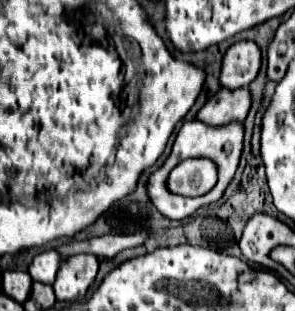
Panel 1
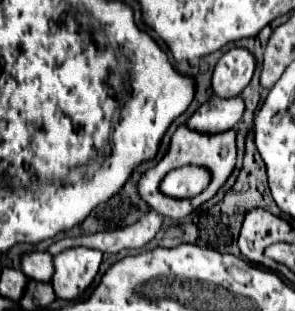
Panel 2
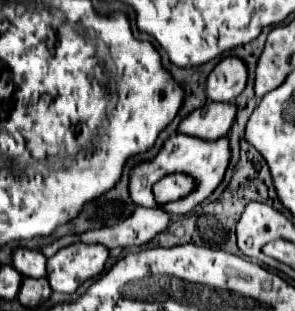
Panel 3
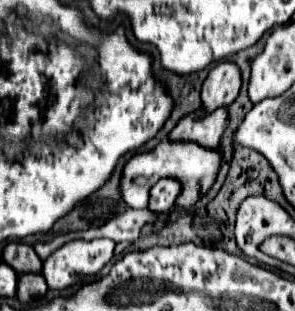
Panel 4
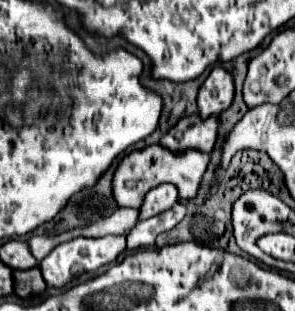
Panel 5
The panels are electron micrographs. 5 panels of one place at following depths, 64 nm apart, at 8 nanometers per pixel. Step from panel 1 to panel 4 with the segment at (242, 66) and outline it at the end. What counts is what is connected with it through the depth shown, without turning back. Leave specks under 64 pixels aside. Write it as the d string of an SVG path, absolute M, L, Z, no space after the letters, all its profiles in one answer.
M220 62L216 68L210 70L208 78L204 80L204 86L202 86L202 102L204 102L204 108L208 112L216 110L218 106L230 106L238 92L242 88L242 74L240 74L240 68L234 64L234 62Z

